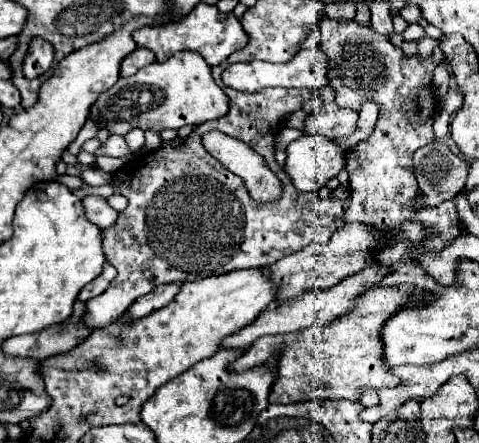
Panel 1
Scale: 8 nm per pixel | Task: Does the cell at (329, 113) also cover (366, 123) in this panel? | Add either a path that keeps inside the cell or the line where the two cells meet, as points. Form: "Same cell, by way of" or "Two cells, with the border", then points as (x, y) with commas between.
Two cells, with the border (336, 140), (338, 138), (348, 137), (356, 131), (356, 128), (358, 127), (359, 112)

